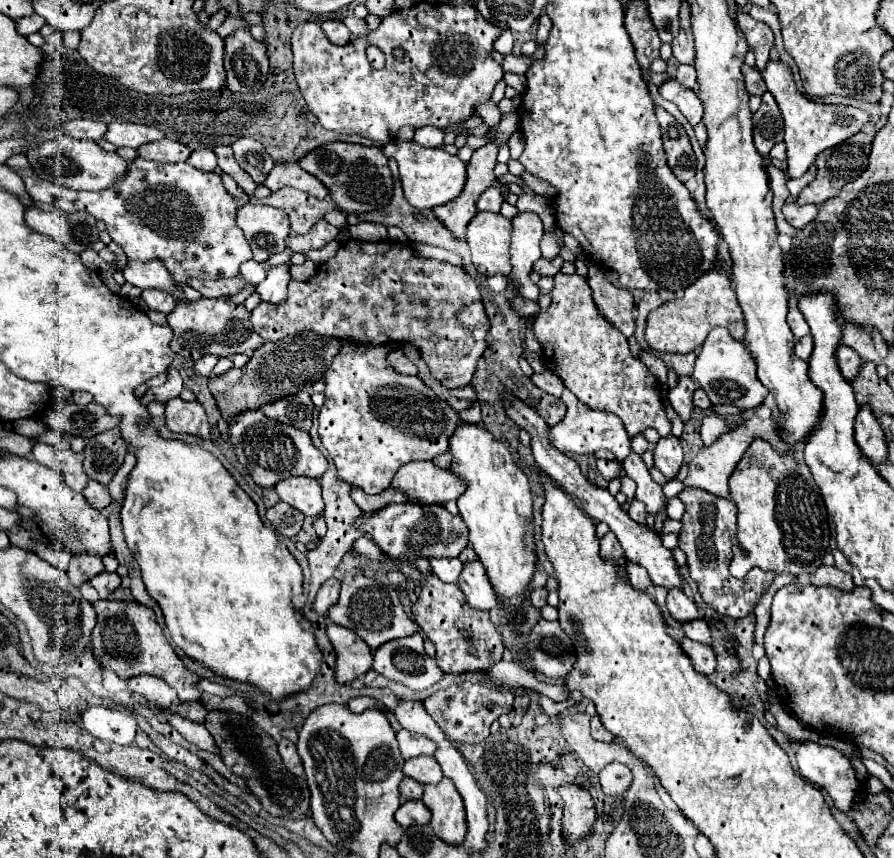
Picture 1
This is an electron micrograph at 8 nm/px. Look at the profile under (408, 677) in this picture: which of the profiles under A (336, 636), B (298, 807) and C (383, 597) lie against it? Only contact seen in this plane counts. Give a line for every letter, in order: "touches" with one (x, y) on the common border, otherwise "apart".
A: touches (372, 659)
B: apart
C: touches (407, 636)

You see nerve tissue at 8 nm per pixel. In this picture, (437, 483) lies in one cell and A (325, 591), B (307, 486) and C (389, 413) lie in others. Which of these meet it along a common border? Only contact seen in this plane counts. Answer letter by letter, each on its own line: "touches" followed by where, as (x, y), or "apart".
A: apart
B: apart
C: touches (408, 463)

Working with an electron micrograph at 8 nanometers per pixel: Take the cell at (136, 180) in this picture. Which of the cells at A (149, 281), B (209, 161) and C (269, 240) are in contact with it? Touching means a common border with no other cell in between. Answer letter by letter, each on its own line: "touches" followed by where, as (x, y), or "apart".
A: touches (155, 260)
B: touches (197, 168)
C: touches (243, 232)

